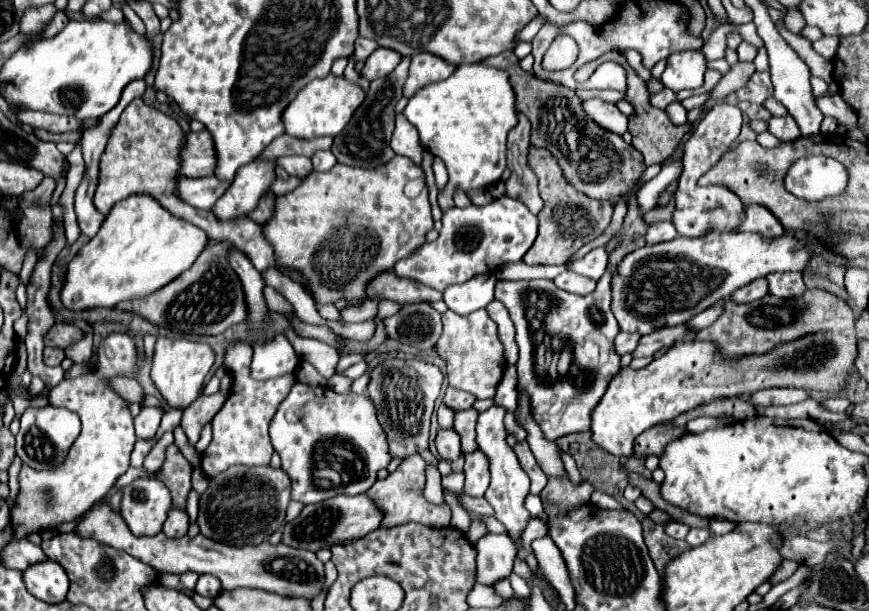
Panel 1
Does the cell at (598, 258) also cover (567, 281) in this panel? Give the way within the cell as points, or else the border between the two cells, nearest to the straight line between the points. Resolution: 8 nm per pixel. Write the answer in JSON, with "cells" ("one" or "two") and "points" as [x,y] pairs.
{"cells":"two","points":[[569,270],[571,272],[577,273],[578,275],[589,277],[590,279],[593,279],[597,282]]}

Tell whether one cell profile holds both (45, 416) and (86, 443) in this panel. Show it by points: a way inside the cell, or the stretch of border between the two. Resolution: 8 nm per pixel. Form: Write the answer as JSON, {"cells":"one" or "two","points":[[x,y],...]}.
{"cells":"two","points":[[24,464],[37,470],[56,468],[64,462],[72,443],[80,436],[81,419],[77,416],[77,413],[65,407],[50,404]]}

